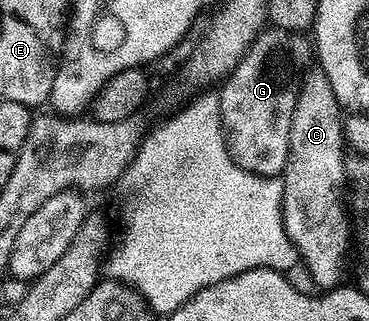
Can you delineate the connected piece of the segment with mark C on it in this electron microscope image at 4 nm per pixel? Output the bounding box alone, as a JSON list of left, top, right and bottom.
[279,68,351,288]

